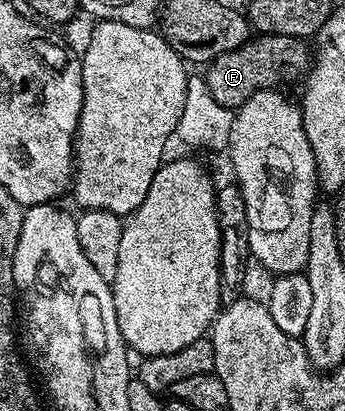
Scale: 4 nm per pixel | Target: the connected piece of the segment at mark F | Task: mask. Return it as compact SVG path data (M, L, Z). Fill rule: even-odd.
M257 34L243 46L219 54L219 58L211 61L203 72L205 85L211 90L211 98L215 98L219 106L236 110L257 92L285 86L281 84L293 84L297 79L298 83L311 67L311 48L307 45L305 40L297 40L294 36Z

